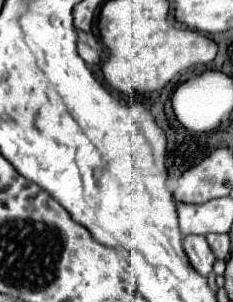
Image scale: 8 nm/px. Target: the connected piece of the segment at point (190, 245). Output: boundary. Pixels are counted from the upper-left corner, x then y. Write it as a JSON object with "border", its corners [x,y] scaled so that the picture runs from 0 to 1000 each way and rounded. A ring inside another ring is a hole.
{"border":[[[803,781],[803,788],[785,788],[785,821],[794,821],[794,841],[803,841],[820,881],[863,914],[897,914],[914,894],[923,848],[914,848],[888,795],[871,781]]]}

